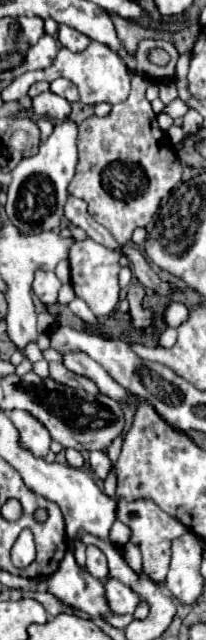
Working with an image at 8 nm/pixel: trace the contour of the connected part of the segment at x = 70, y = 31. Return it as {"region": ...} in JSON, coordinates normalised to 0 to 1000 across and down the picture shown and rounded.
{"region":[[[296,38],[296,41],[286,41],[277,59],[286,59],[296,72],[335,75],[345,81],[393,81],[393,78],[413,78],[413,75],[432,72],[432,66],[442,66],[413,53],[393,53],[393,50],[374,50],[364,44],[316,41],[316,38]]]}

